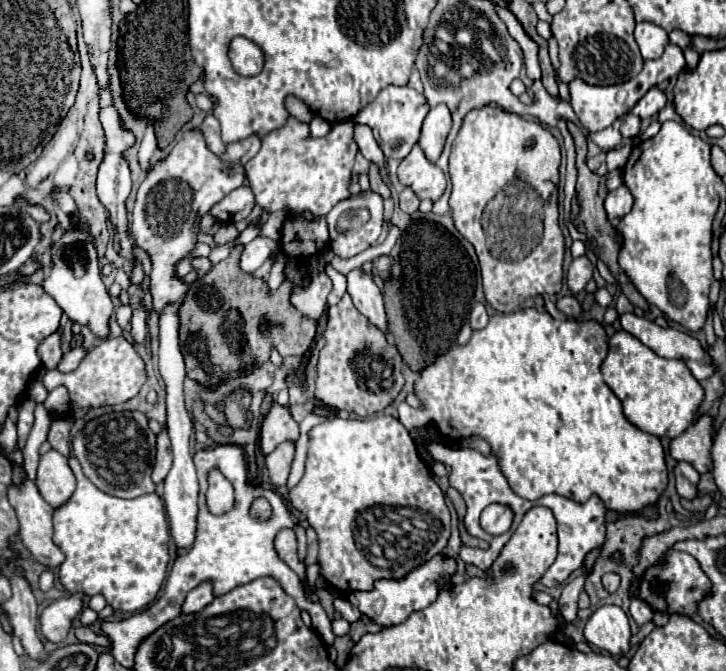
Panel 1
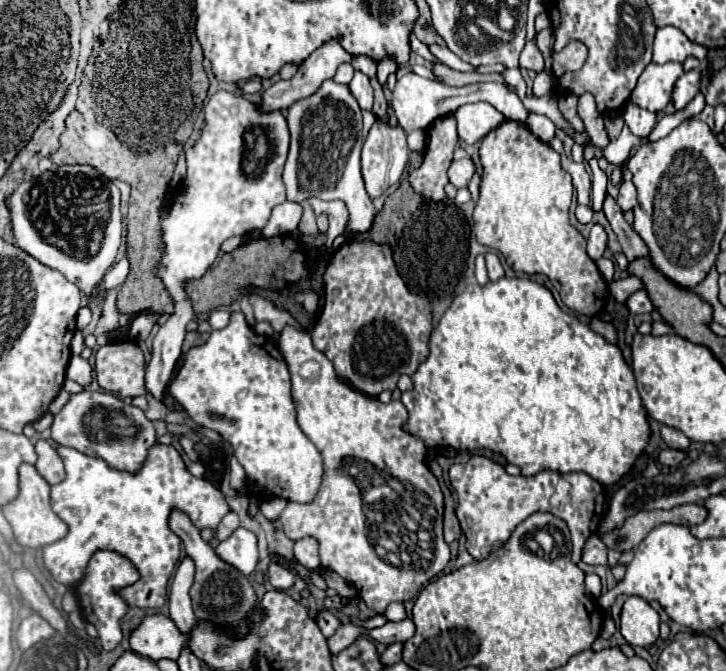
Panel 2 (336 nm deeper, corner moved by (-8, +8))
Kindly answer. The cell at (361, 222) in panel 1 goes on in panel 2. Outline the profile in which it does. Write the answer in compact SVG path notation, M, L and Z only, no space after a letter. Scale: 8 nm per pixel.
M376 120L364 140L362 146L362 176L366 182L366 192L370 198L384 194L390 186L398 184L406 164L408 164L408 146L406 146L406 132L400 126L392 126L388 120Z

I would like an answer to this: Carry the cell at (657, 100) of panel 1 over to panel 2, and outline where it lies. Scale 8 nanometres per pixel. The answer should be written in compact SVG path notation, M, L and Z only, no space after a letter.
M690 70L690 72L684 72L676 86L674 86L674 94L672 94L672 100L674 100L674 106L676 108L684 108L698 92L700 92L700 70Z

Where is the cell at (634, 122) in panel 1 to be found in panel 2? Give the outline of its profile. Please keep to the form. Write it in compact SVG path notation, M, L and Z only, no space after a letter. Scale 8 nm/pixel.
M628 104L624 110L624 122L628 124L628 128L632 130L634 136L646 138L652 132L652 128L656 126L656 114L648 112L644 108L638 108L636 104Z

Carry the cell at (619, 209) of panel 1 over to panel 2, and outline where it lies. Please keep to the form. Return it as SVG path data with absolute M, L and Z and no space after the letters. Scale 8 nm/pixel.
M622 182L620 194L618 194L618 198L616 198L616 204L620 206L622 212L632 210L632 208L638 204L638 202L636 202L636 188L634 188L632 182Z

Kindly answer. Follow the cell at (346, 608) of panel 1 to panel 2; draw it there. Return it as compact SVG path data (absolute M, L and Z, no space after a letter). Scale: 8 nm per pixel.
M406 618L402 622L386 622L382 628L364 630L364 634L368 634L372 640L384 642L384 644L406 642L406 640L410 640L410 636L414 636L414 632L416 632L416 628L410 618Z

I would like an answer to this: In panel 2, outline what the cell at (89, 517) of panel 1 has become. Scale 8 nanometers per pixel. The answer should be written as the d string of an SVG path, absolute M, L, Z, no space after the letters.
M164 444L152 446L146 460L142 462L142 468L138 468L138 472L120 472L116 468L110 468L98 456L86 456L66 446L58 446L58 454L66 466L66 478L60 484L54 484L50 488L50 506L68 524L68 534L62 540L44 546L42 560L46 570L52 574L56 582L72 586L82 578L88 566L88 560L96 552L96 548L104 548L104 550L108 548L128 556L140 572L140 580L134 586L128 586L120 592L122 598L132 606L160 608L166 602L168 578L182 558L182 540L168 526L170 512L174 507L183 507L183 512L199 530L204 528L214 530L220 524L220 520L230 512L222 492L210 480L192 476L174 446L164 446Z

